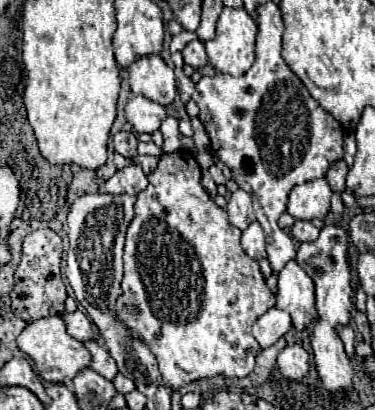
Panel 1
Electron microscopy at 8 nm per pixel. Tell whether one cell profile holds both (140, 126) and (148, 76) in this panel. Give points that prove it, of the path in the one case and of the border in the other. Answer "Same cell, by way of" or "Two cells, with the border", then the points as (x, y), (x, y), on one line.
Two cells, with the border (133, 95), (147, 96), (147, 98), (150, 98), (151, 100), (153, 100), (153, 102), (158, 102), (159, 104), (162, 104), (164, 107), (167, 108)

